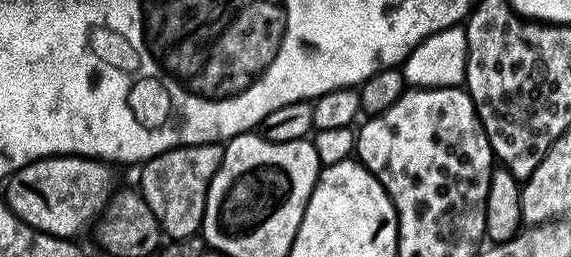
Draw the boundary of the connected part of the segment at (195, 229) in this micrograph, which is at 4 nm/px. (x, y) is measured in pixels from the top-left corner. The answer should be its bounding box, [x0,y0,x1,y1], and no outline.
[138,143,223,239]

